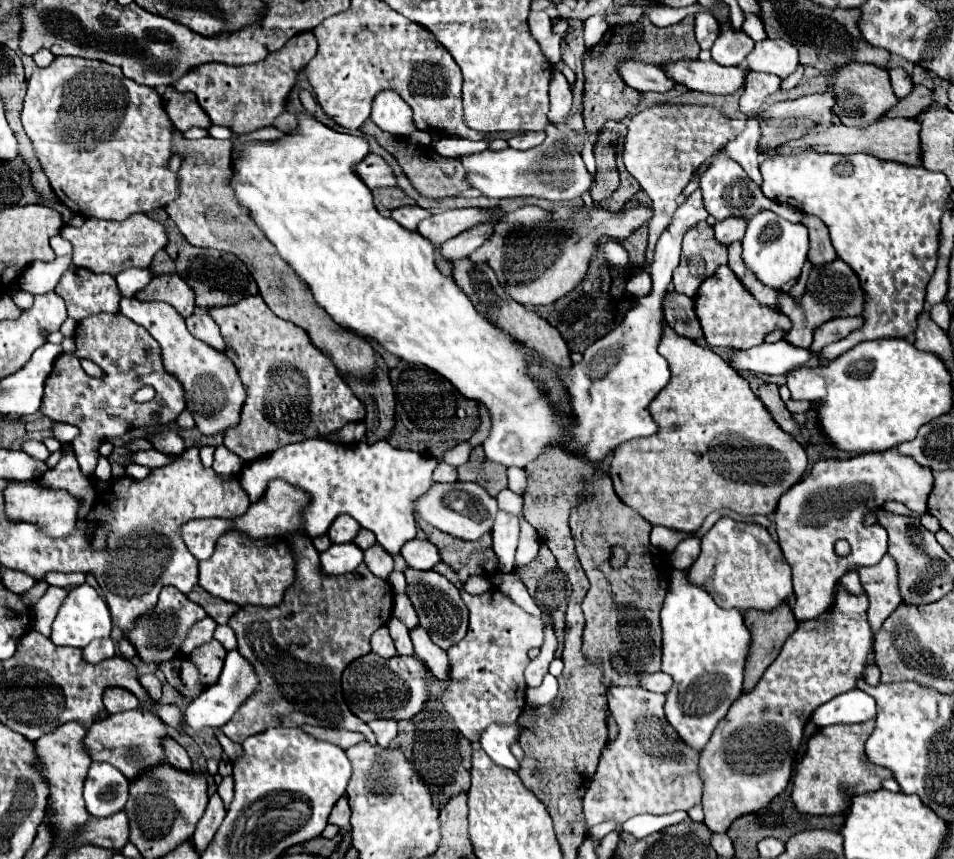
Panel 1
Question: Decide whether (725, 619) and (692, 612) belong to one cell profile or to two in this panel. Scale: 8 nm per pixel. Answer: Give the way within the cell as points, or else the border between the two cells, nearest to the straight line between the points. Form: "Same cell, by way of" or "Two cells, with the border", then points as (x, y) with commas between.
Same cell, by way of (707, 621)

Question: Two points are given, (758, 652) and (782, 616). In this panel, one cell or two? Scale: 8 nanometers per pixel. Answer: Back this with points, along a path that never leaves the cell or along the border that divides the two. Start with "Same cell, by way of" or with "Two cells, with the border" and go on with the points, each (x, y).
Same cell, by way of (773, 630)

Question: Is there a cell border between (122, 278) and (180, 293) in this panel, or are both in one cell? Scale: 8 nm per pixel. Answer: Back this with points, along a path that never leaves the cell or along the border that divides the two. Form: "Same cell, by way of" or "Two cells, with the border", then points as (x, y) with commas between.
Two cells, with the border (135, 297), (135, 295), (140, 290), (143, 290), (150, 283), (150, 280), (153, 277)

